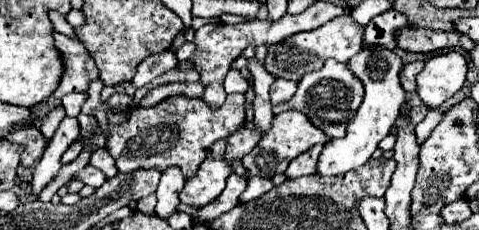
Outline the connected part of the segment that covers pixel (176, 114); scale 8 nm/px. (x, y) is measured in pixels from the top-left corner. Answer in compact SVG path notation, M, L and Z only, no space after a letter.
M235 93L227 95L227 101L221 109L209 109L201 99L189 97L171 97L153 105L149 109L135 107L129 113L129 119L121 125L109 125L109 135L103 135L101 125L95 127L91 137L79 135L79 143L83 147L91 147L97 151L105 147L115 159L115 167L119 173L131 173L135 169L167 169L179 167L183 175L189 179L195 175L199 163L207 157L211 145L219 139L233 135L245 121L245 95Z

